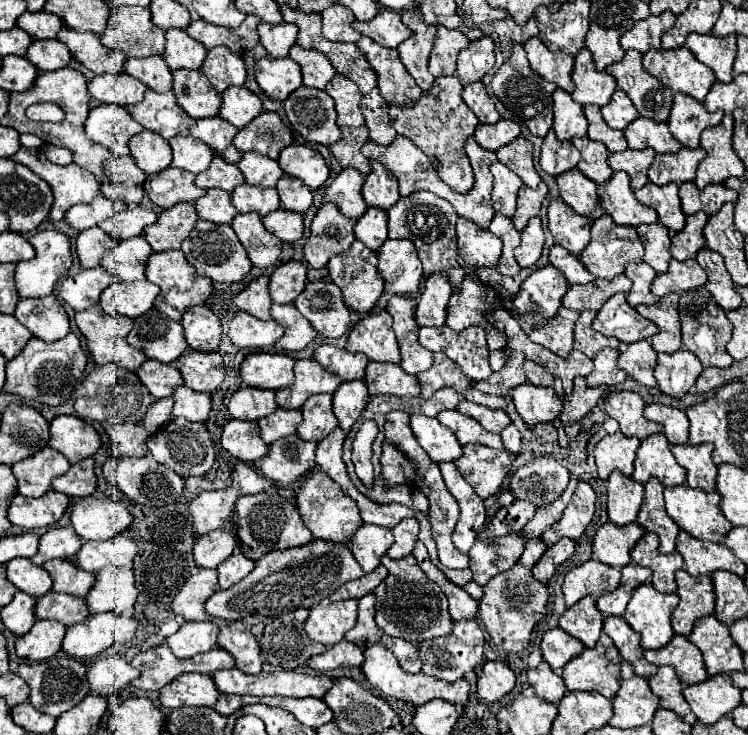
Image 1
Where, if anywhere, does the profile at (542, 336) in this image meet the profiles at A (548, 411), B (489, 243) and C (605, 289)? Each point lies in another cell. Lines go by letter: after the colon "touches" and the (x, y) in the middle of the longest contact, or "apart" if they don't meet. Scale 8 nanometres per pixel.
A: apart
B: apart
C: touches (570, 309)

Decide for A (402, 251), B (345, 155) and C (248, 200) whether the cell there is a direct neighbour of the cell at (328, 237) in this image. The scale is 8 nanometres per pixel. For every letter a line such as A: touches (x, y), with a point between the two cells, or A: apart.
A: apart
B: apart
C: apart

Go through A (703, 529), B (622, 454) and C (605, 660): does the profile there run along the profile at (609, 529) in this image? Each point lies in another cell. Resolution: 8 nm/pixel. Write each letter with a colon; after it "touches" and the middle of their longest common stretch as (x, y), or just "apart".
A: apart
B: apart
C: apart

